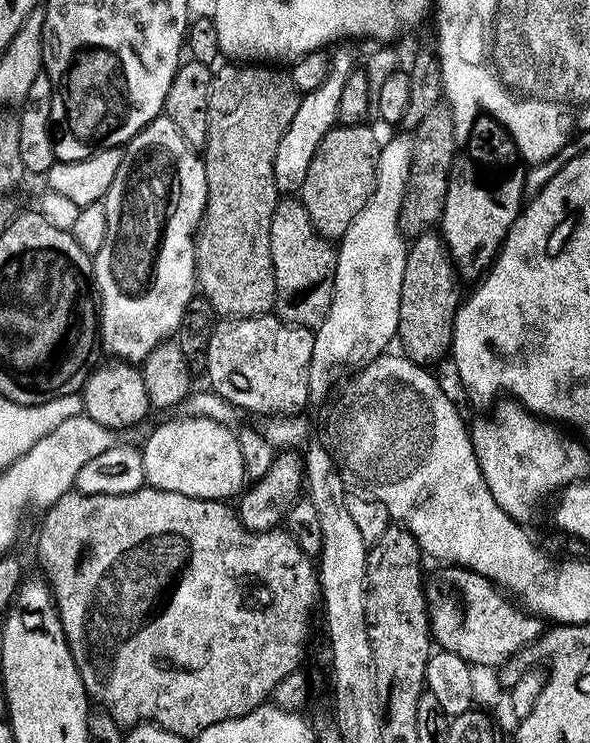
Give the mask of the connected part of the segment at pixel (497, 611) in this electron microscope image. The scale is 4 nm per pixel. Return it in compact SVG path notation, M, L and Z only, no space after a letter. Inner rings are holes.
M444 566L441 569L441 572L434 573L429 580L427 577L424 584L424 599L428 602L428 626L432 639L443 651L460 655L472 666L481 664L484 668L492 668L495 664L498 664L497 666L508 664L515 652L522 651L527 644L535 645L539 641L542 635L541 617L513 602L482 574L459 566Z

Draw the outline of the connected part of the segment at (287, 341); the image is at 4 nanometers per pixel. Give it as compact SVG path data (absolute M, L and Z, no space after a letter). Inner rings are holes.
M275 314L246 317L244 319L224 318L213 327L209 338L209 350L206 354L208 363L206 378L208 378L211 391L217 392L223 400L228 401L233 409L245 408L248 412L284 412L280 414L296 414L304 403L309 403L308 397L308 375L310 374L310 354L314 354L314 332L310 328L299 328L297 324L287 324Z

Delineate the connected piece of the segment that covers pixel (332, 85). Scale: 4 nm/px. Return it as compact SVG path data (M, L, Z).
M340 48L335 53L331 53L330 74L322 86L313 92L305 92L300 97L300 105L295 111L295 117L291 119L289 129L282 135L282 140L278 142L277 156L275 160L275 172L278 176L290 172L292 186L298 188L306 178L306 170L310 170L310 158L314 158L314 150L326 138L326 134L335 128L340 115L338 114L338 102L342 102L342 86L346 86L346 78L354 71L352 56L346 49Z

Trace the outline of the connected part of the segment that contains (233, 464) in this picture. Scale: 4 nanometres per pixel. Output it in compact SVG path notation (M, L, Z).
M181 415L181 420L168 420L154 429L142 443L142 466L144 483L158 490L170 490L174 494L186 494L190 498L227 501L228 496L235 497L246 488L246 477L242 450L239 449L237 433L230 430L228 424L211 420L205 416Z

